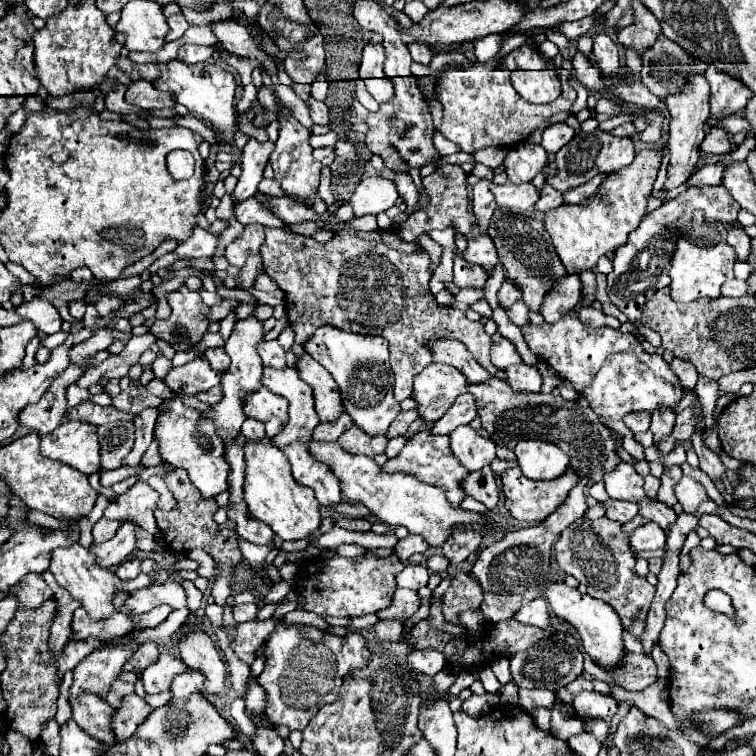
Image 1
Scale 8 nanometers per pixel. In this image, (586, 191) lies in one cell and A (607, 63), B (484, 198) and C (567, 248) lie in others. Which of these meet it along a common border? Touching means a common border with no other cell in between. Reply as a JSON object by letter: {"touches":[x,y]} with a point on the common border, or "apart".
{"A":"apart","B":"apart","C":{"touches":[589,198]}}

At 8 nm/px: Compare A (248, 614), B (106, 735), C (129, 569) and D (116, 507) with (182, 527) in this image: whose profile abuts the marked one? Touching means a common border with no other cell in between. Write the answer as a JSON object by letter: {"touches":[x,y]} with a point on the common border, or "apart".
{"A":{"touches":[232,615]},"B":"apart","C":"apart","D":{"touches":[156,521]}}

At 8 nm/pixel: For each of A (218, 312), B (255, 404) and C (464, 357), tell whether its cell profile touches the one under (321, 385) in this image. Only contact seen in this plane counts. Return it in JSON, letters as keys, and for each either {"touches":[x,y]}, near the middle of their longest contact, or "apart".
{"A":"apart","B":"apart","C":"apart"}

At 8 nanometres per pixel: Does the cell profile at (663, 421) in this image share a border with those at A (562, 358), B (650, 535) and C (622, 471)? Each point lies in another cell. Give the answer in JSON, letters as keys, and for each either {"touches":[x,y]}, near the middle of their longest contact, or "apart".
{"A":{"touches":[662,407]},"B":"apart","C":"apart"}

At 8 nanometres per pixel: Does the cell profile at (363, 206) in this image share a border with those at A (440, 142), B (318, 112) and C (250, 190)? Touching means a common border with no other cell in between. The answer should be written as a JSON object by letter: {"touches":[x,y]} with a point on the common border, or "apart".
{"A":"apart","B":"apart","C":"apart"}

